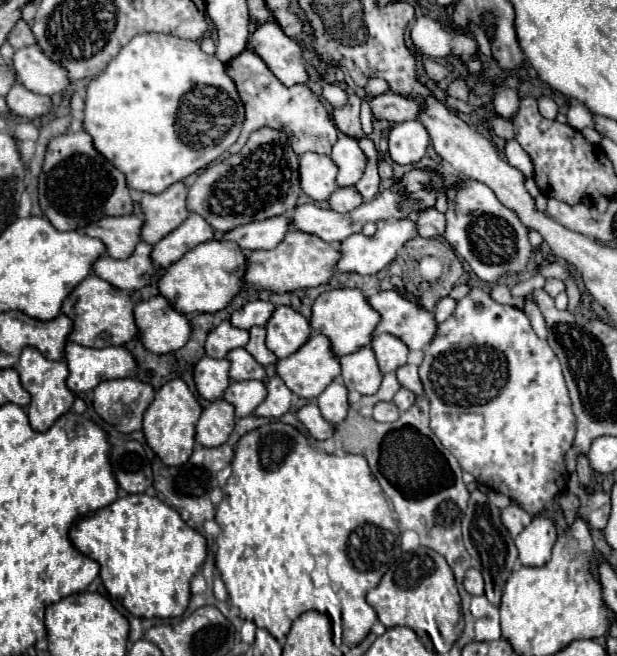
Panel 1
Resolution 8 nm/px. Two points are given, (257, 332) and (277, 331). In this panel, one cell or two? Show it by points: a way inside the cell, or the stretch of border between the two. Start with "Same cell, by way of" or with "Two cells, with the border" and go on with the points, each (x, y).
Two cells, with the border (266, 327), (266, 344), (268, 345), (268, 348), (272, 352), (274, 352), (276, 356), (278, 356), (279, 359)

